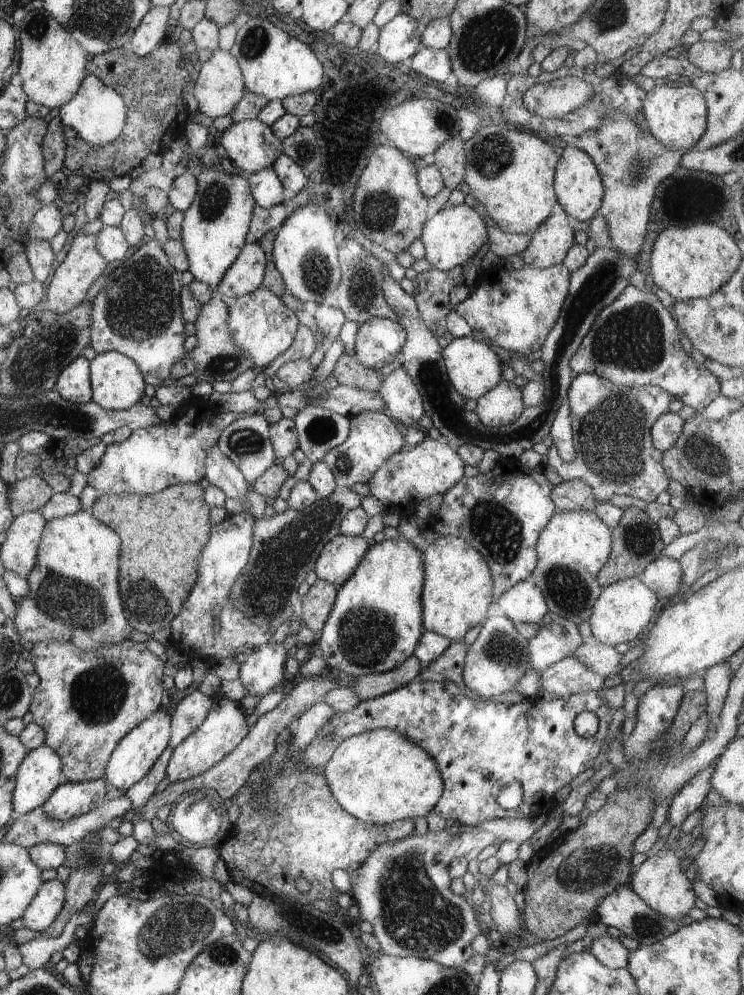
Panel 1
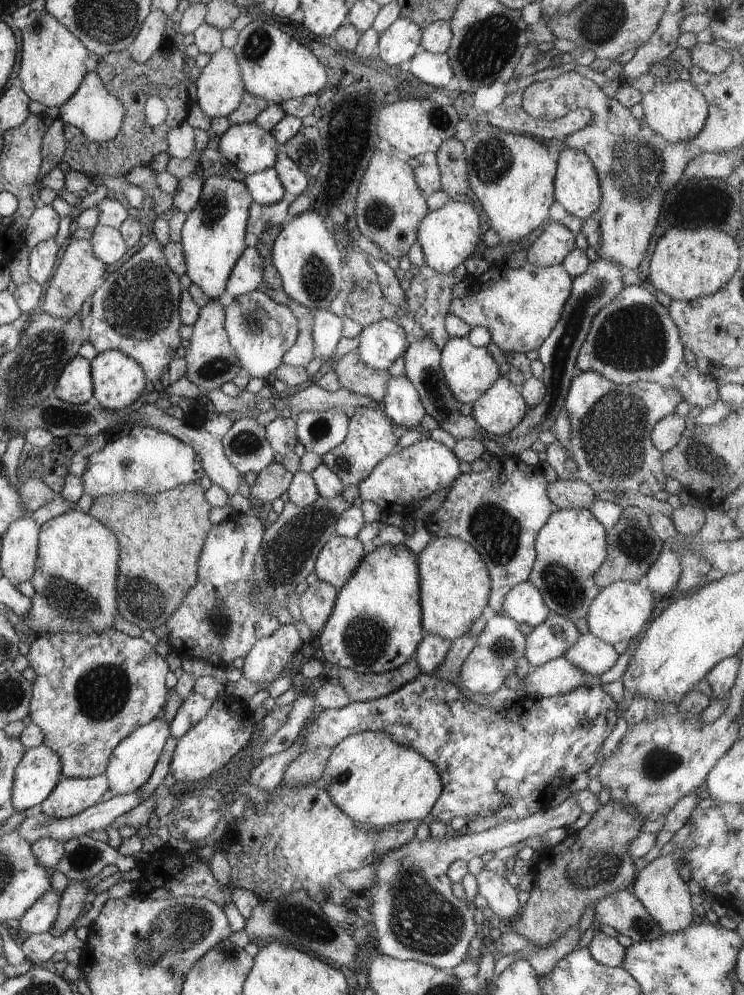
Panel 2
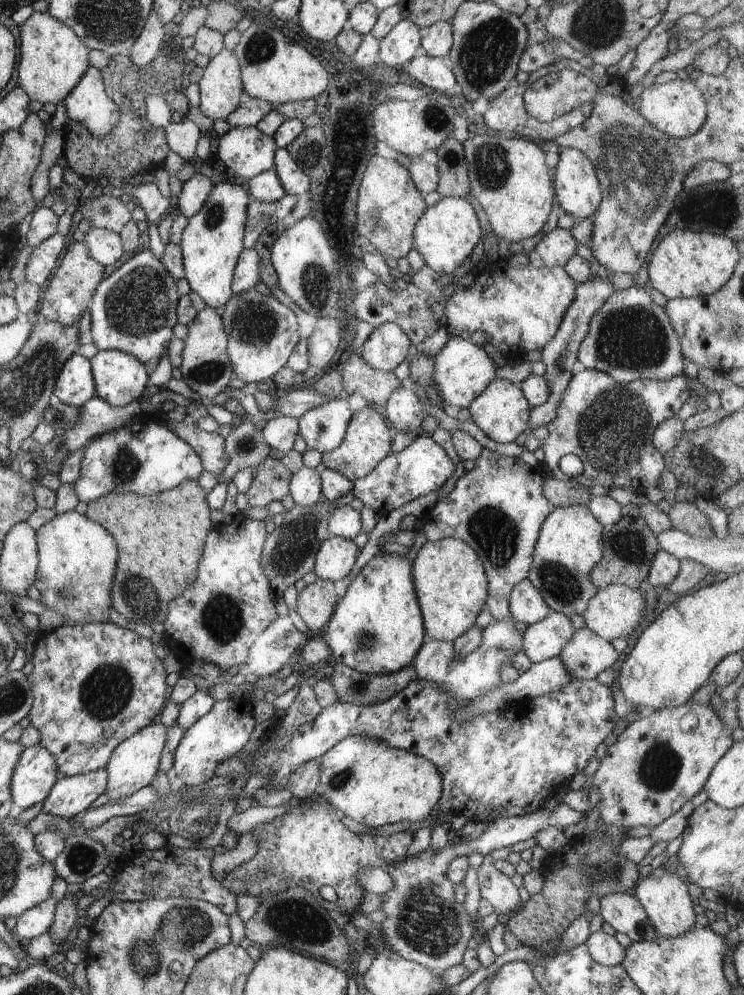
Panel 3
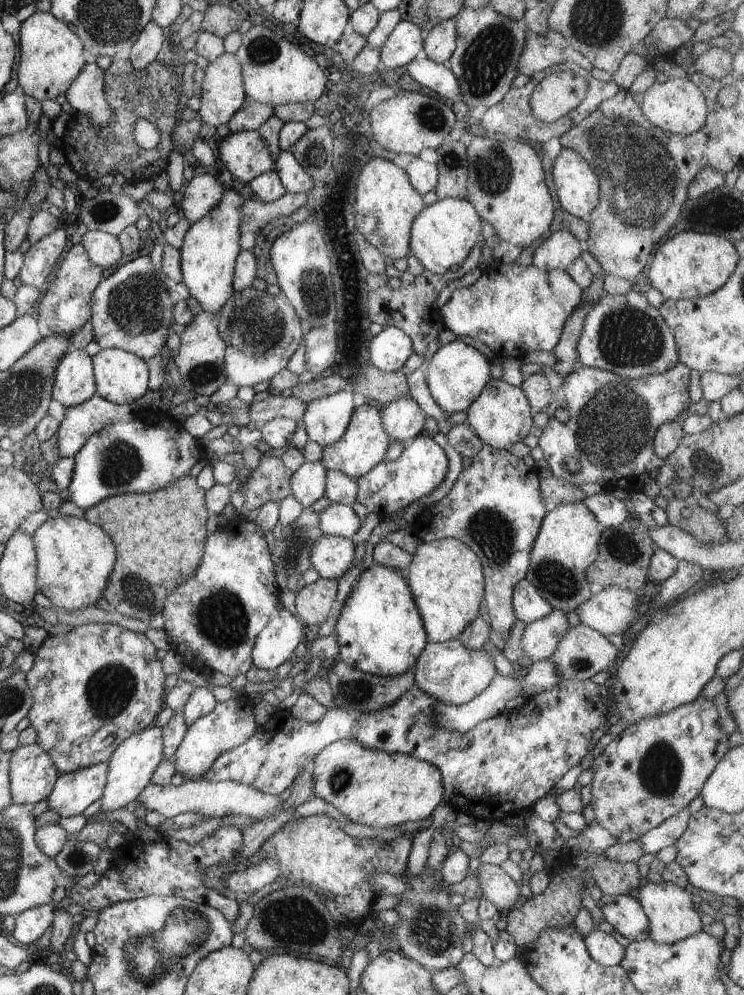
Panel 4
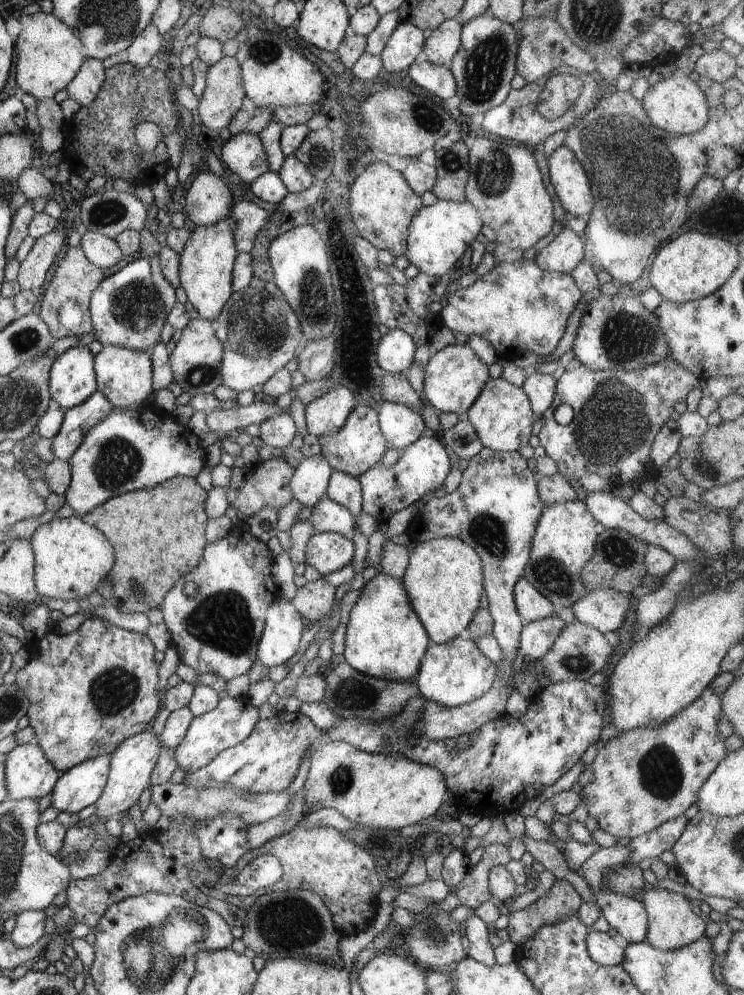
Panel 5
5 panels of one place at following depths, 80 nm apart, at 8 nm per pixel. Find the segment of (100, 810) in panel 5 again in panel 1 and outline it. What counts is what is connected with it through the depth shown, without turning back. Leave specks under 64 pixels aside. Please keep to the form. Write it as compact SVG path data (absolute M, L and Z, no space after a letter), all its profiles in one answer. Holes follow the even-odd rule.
M166 704L164 708L156 710L150 718L146 718L144 722L130 730L130 733L118 742L106 764L104 780L114 788L128 791L150 772L162 752L168 748L170 738L171 714Z

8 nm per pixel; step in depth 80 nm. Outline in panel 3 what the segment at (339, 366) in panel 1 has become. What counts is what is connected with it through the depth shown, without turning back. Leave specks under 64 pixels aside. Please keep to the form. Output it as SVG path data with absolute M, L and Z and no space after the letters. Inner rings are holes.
M352 353L344 362L340 376L345 395L360 394L370 405L380 408L402 382L392 371L369 367L360 354Z

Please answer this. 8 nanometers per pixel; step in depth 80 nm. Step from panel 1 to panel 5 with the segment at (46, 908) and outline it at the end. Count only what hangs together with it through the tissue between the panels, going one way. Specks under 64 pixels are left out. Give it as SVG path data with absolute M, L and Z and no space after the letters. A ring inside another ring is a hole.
M29 910L16 915L16 924L12 933L5 935L16 946L29 947L38 942L46 933L44 931L46 917L53 910Z

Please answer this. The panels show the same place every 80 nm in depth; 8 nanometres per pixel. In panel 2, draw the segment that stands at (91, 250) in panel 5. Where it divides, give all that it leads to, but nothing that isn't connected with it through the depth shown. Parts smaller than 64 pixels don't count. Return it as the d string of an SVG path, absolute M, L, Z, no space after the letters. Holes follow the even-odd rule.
M97 225L92 231L90 242L94 256L106 265L114 264L128 252L122 234L110 226Z

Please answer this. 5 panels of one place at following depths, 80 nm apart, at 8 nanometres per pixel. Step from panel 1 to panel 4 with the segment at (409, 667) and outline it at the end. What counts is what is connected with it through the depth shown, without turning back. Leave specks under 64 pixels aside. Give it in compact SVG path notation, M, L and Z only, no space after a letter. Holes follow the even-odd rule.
M335 660L330 663L333 672L327 680L333 690L333 702L330 707L340 707L344 710L358 709L360 712L377 711L385 706L394 704L408 689L415 685L414 667L398 676L379 677L363 673L344 661Z

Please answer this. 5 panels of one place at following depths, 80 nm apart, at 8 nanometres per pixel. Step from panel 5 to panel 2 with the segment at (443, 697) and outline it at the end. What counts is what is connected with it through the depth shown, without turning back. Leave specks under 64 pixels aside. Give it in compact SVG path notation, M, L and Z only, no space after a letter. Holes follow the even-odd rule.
M490 613L486 628L477 637L476 646L460 668L456 686L472 694L494 694L516 671L518 660L525 656L525 647L526 637L518 629L518 623L505 614ZM424 634L414 654L420 674L434 675L434 672L442 666L442 662L445 662L450 645L447 639L440 636Z

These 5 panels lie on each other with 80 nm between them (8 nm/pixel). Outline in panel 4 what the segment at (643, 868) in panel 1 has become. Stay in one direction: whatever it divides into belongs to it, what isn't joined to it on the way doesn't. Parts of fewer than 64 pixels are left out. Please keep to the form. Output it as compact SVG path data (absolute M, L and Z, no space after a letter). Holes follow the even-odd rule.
M650 881L644 882L634 895L648 917L649 938L653 941L660 944L672 944L702 931L701 916L698 915L694 907L695 904L692 901L690 888L681 888L670 881L662 881L660 883Z

